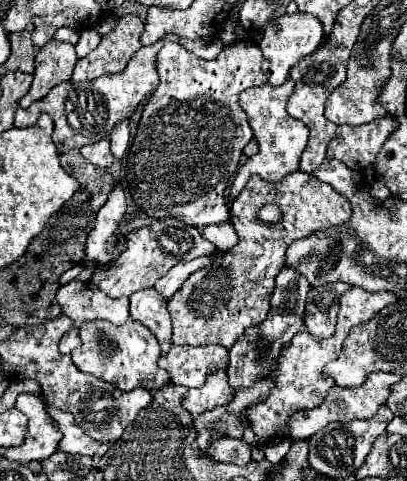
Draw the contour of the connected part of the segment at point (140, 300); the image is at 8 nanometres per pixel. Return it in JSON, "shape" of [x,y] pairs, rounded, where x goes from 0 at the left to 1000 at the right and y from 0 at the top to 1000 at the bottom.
{"shape":[[[383,601],[334,605],[319,617],[319,659],[359,676],[388,705],[398,734],[408,738],[423,717],[423,672],[408,642],[408,626],[383,609]]]}

